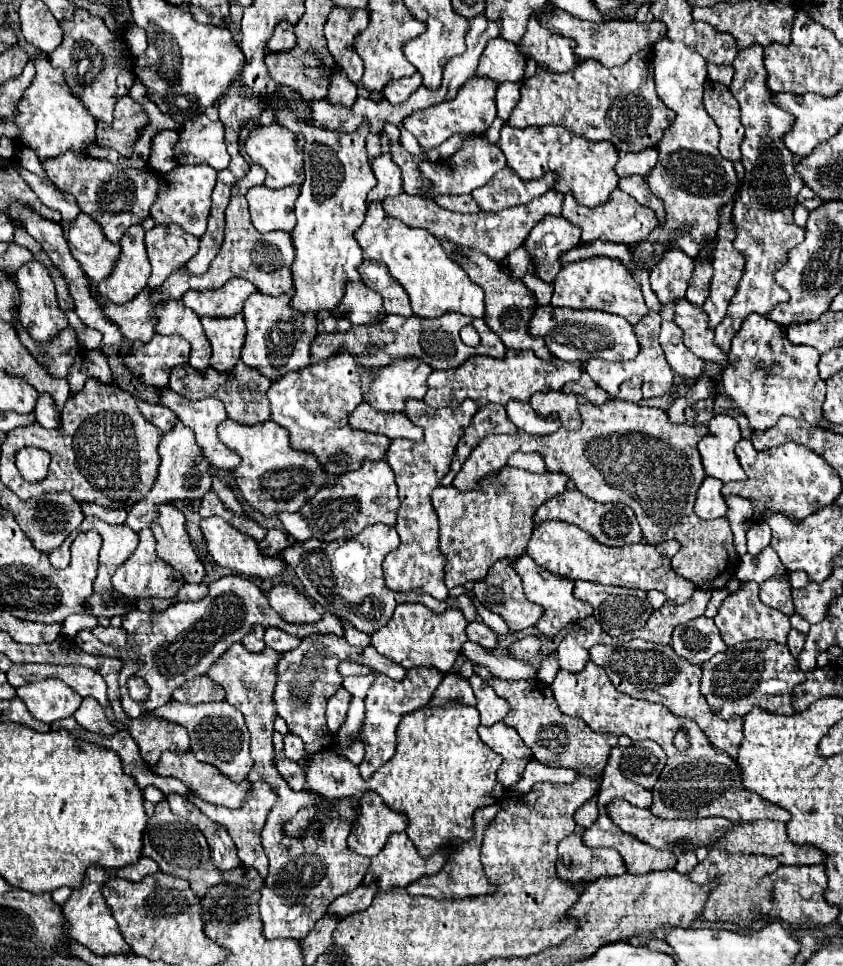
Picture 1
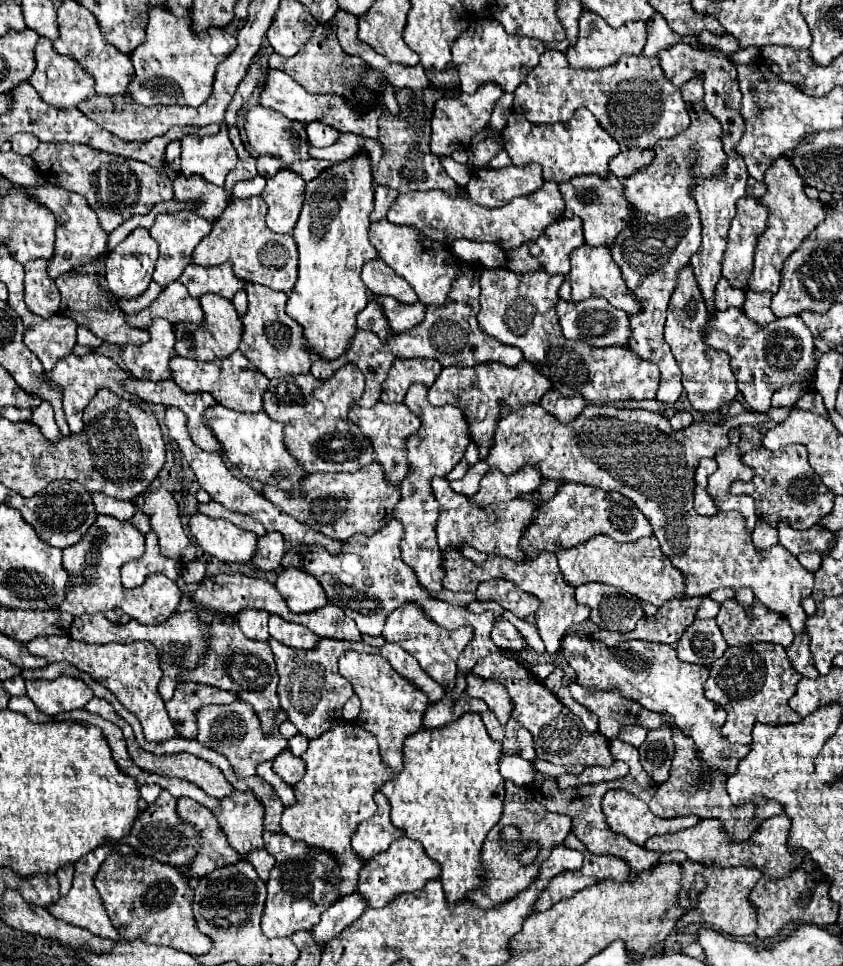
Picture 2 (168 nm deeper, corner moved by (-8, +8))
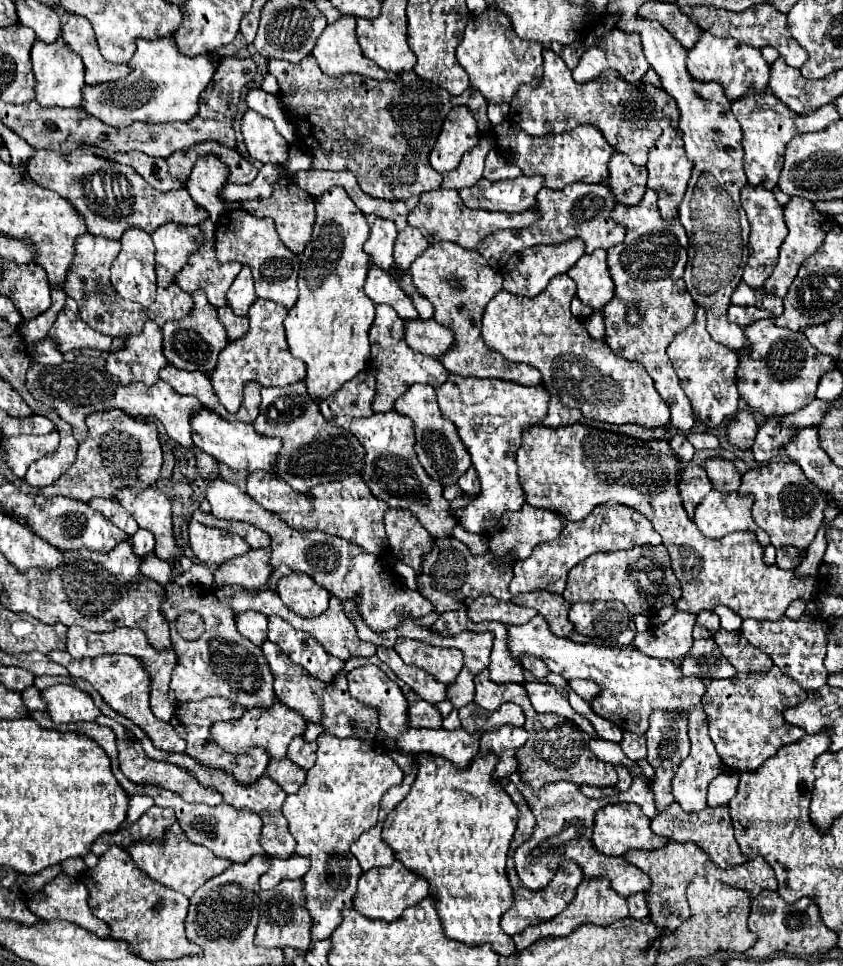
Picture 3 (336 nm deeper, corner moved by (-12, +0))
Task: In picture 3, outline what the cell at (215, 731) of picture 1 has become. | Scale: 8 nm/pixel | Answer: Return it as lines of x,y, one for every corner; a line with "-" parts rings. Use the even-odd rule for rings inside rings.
276,702
272,708
246,710
244,716
238,718
238,722
230,722
230,724
214,722
212,738
222,750
228,750
230,754
248,754
248,750
252,748
264,748
270,760
284,760
292,738
300,738
304,730
306,730
306,722
302,714
286,708
282,702

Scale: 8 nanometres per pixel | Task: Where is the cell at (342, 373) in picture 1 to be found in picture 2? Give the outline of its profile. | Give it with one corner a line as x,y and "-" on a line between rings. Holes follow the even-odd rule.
356,366
340,368
328,382
320,382
320,380
312,378
312,374
270,380
270,392
268,390
264,392
264,412
272,420
284,424
284,446
298,460
298,464
304,466
306,474
312,474
312,472
356,472
358,468
374,462
372,444
360,436
360,430
352,422
348,422
348,410
352,407
352,403
360,400
363,392
364,376
360,374
360,370
356,370

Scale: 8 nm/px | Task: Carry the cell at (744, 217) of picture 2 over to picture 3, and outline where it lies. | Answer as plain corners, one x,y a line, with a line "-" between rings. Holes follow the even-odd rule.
744,186
742,190
742,208
748,216
750,222
750,238
748,238
748,246
750,246
750,256
748,262
744,266
744,274
742,274
742,282
746,282
750,288
760,288
764,284
764,280
772,274
776,260
778,260
778,248
784,240
784,236
788,234
788,228
784,224
782,218
782,206
776,202
774,194
762,186

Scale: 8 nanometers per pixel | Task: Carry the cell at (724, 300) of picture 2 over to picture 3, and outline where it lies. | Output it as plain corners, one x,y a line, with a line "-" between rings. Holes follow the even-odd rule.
728,306
728,320
740,326
746,326
748,322
760,320
760,318
772,318
772,314
768,310
758,310
754,306

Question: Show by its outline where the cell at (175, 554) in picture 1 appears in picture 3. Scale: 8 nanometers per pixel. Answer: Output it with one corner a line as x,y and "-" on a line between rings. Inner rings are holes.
148,488
142,494
122,490
116,494
116,500
128,510
128,514
138,522
140,528
146,528
154,534
158,558
172,562
182,556
182,548
174,538
170,502
160,490

